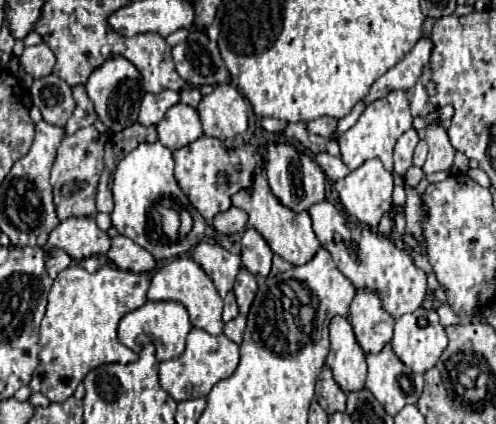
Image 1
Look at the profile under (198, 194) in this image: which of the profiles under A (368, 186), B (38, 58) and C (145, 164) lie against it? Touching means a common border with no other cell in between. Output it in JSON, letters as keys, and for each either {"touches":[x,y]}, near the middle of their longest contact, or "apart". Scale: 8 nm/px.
{"A":"apart","B":"apart","C":{"touches":[177,181]}}

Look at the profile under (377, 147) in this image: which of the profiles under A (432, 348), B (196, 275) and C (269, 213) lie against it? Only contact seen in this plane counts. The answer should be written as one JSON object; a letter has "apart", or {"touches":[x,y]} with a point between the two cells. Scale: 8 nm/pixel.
{"A":"apart","B":"apart","C":"apart"}

